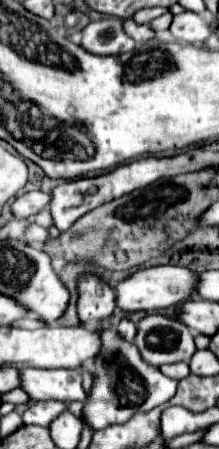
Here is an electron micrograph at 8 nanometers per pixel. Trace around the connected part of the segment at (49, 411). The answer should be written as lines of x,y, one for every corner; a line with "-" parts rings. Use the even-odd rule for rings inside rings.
37,401
23,413
25,425
41,425
49,427
53,419
57,419
65,411
65,403
61,401

